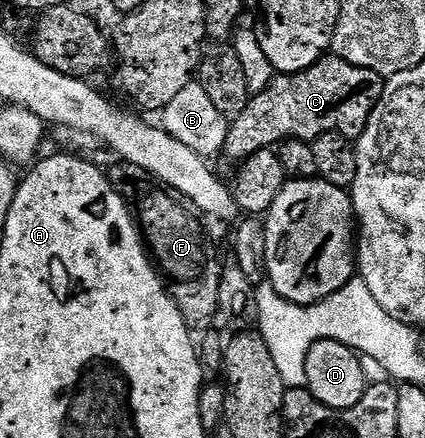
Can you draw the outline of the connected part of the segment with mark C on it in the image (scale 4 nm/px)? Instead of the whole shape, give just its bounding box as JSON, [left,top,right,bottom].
[222,55,385,163]

